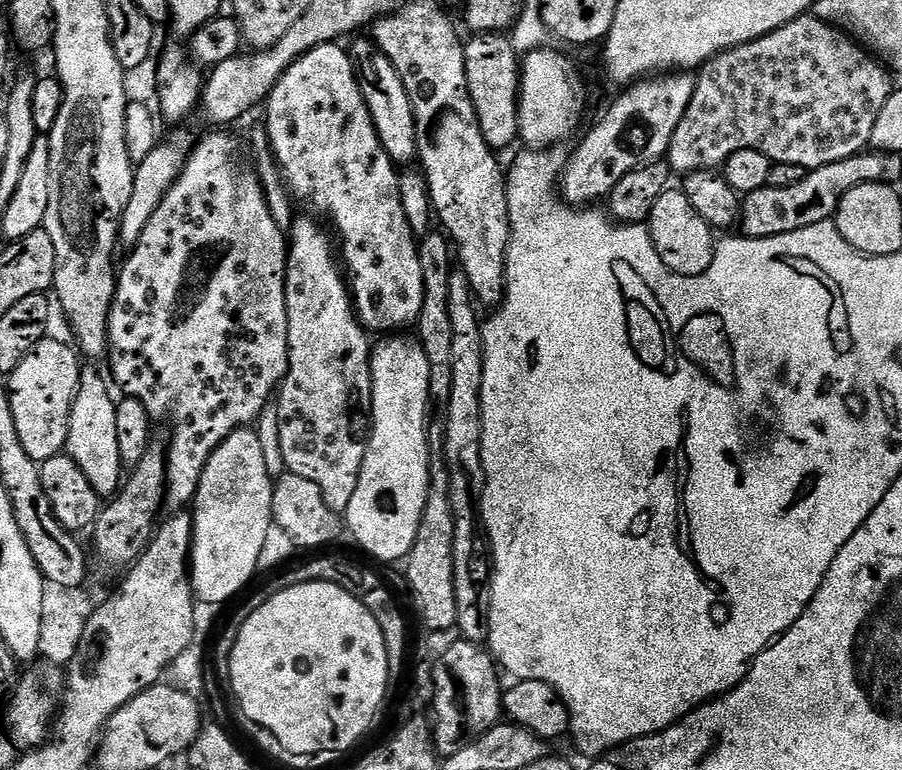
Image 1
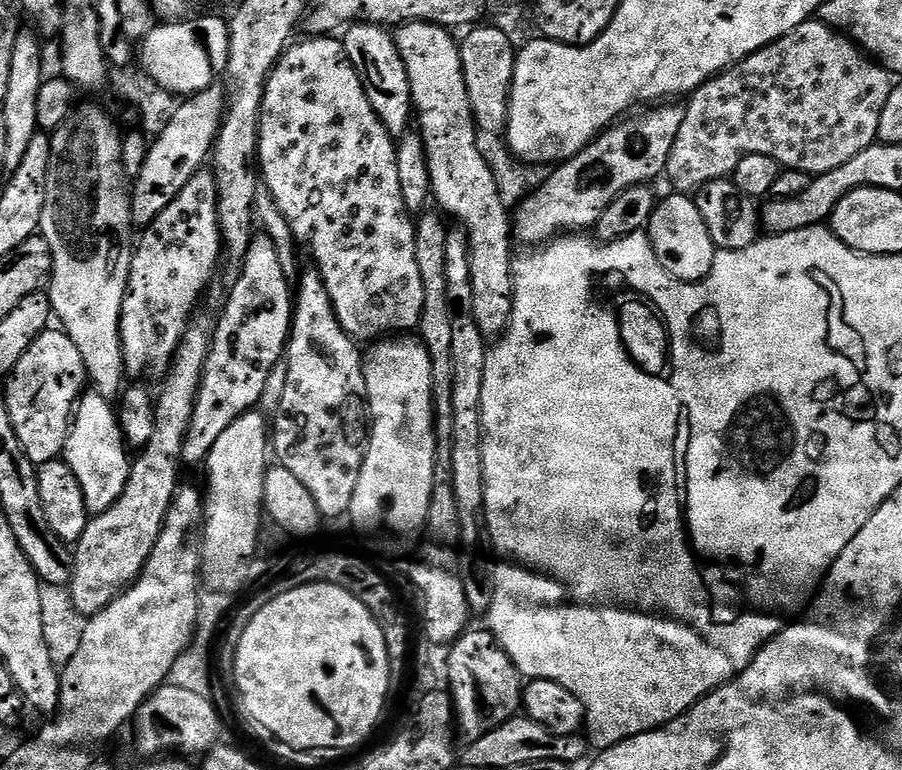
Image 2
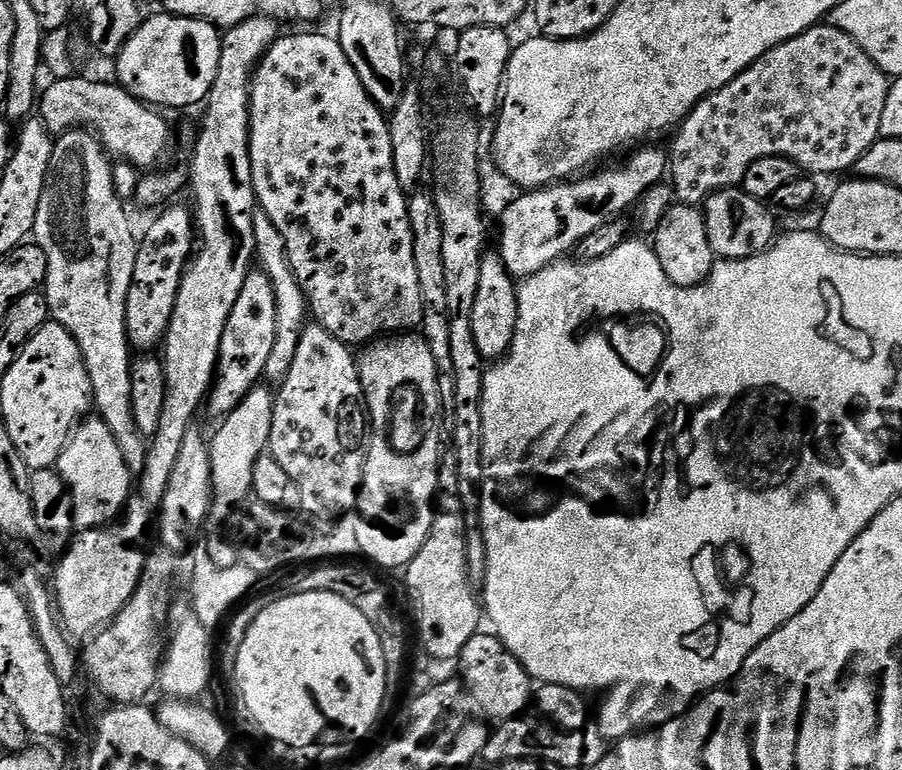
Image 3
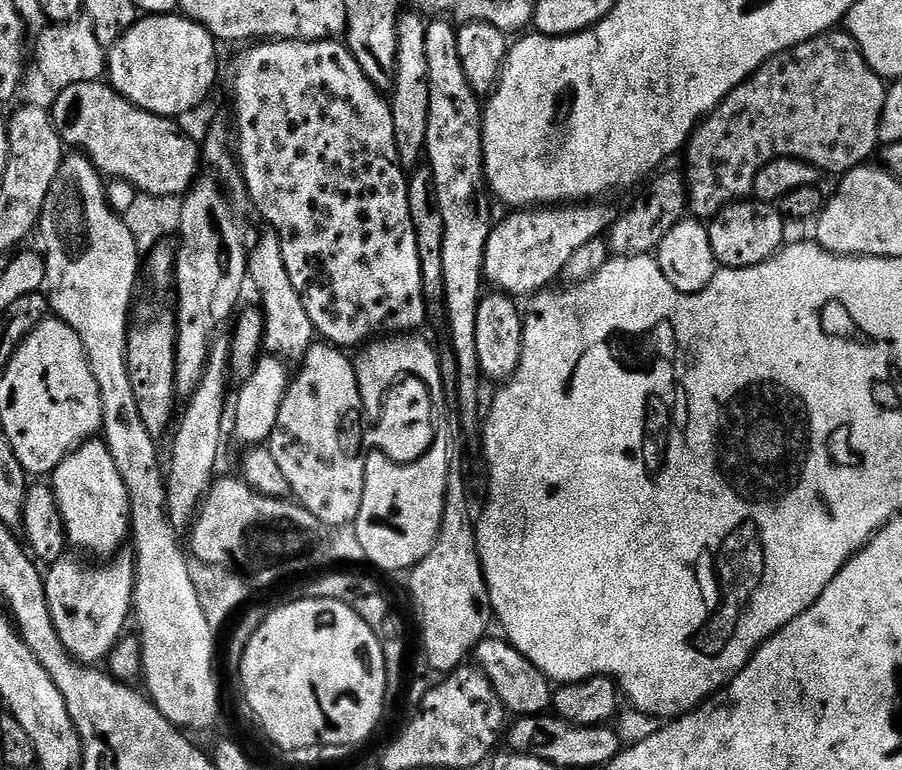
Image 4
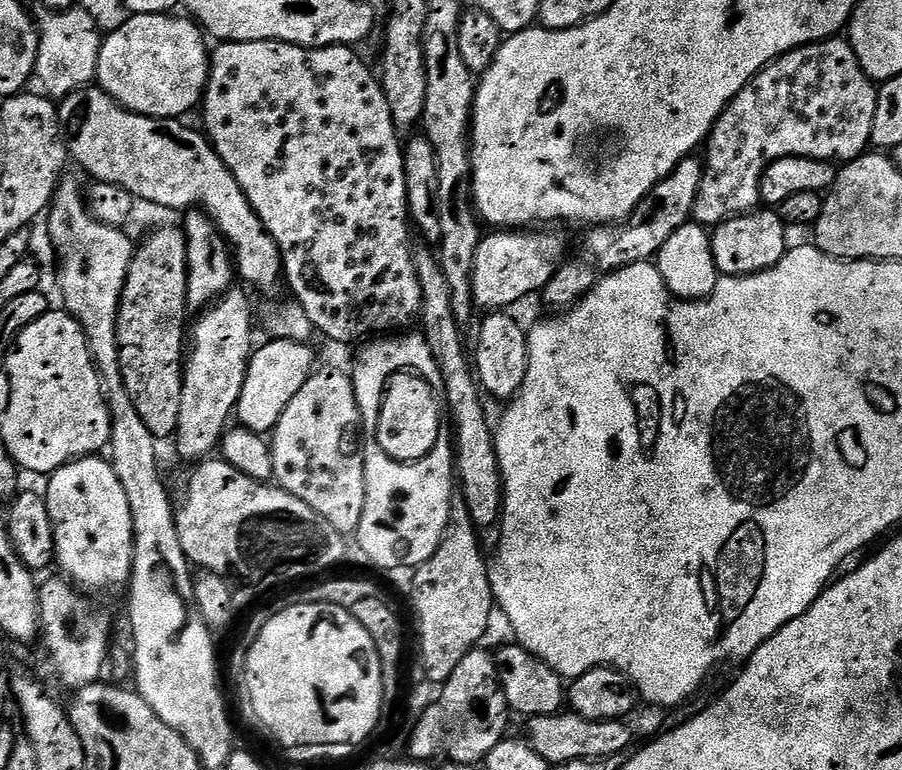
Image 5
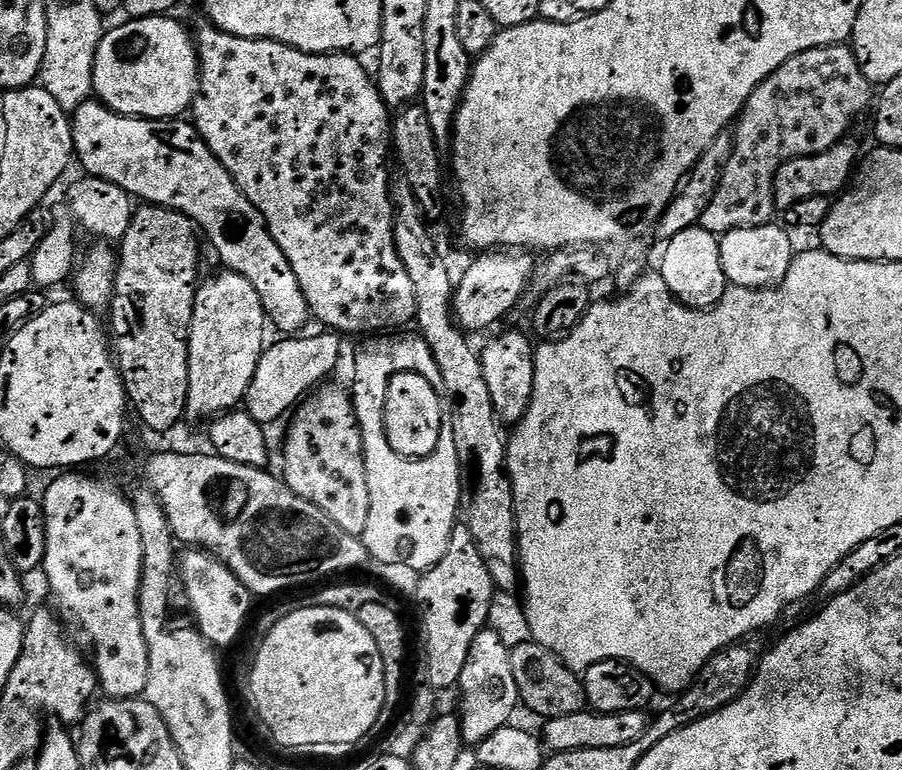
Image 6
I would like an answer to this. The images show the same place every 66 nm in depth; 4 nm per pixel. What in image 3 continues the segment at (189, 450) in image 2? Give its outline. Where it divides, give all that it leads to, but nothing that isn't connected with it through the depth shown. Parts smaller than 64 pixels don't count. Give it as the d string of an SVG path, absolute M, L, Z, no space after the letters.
M253 270L248 273L246 282L242 286L242 294L238 302L234 302L234 310L230 310L230 318L226 322L226 330L222 334L222 346L220 347L220 357L216 363L216 379L209 392L206 401L206 412L215 418L228 416L265 379L264 371L266 362L269 361L270 354L273 353L275 339L278 335L278 302L275 300L274 286L270 278L264 271Z

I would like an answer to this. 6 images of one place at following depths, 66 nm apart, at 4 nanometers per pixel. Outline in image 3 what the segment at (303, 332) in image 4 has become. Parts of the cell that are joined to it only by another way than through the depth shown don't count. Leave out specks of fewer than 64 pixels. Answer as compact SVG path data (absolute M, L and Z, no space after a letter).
M259 208L254 214L254 236L257 265L270 278L271 284L274 286L275 300L278 302L278 335L275 339L273 353L270 354L269 361L266 362L264 374L269 383L279 384L289 373L290 366L293 365L295 351L307 325L308 318L306 316L308 317L310 308L307 304L307 296L301 290L293 268L290 266L284 237L278 233L278 228L274 226L269 215Z

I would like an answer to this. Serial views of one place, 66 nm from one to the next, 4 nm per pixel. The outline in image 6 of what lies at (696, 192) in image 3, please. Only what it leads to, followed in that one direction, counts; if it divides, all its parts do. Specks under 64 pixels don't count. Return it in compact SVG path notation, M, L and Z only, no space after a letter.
M847 43L822 46L794 54L770 78L766 78L750 94L734 124L732 153L722 170L722 178L710 206L702 214L699 227L717 234L738 230L746 226L762 226L773 223L772 212L777 211L772 197L772 180L786 162L800 156L817 156L830 150L849 135L848 131L856 124L856 119L874 104L874 86L862 74L858 58Z

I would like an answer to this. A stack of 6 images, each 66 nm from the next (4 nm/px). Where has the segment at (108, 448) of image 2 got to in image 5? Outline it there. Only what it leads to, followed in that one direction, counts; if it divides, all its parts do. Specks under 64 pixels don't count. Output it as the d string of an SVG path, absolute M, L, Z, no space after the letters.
M100 454L84 456L81 460L71 460L62 465L56 472L51 473L47 480L46 499L54 526L56 547L54 560L58 568L60 564L59 571L85 593L104 592L107 588L118 587L119 584L120 587L127 585L132 579L134 530L130 518L130 502L126 502L126 490L122 490L122 482L118 482L118 474L112 469L111 463Z

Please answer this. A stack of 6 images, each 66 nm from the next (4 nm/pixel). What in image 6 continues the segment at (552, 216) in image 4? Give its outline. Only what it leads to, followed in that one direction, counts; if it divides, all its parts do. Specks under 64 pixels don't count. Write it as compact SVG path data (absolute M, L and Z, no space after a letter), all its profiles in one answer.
M488 250L477 256L480 257L458 276L452 297L456 322L468 334L498 323L511 308L515 309L521 294L532 280L534 269L534 260L524 250Z

